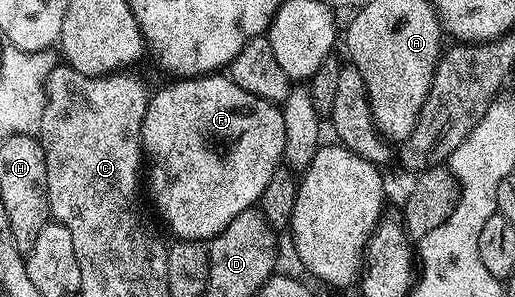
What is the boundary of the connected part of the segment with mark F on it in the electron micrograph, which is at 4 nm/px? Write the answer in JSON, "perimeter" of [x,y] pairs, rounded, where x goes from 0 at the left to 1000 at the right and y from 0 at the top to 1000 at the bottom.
{"perimeter":[[[429,246],[412,253],[392,253],[388,259],[351,259],[344,279],[328,279],[315,306],[299,303],[289,323],[285,380],[278,401],[278,448],[274,451],[274,488],[280,532],[297,566],[287,566],[285,616],[297,626],[297,684],[305,694],[303,721],[320,734],[320,751],[338,778],[344,805],[388,805],[392,811],[412,811],[464,717],[485,707],[505,673],[511,636],[518,636],[518,609],[548,559],[553,532],[553,438],[550,434],[550,380],[544,357],[534,347],[520,347],[517,333],[495,327],[480,313],[480,300],[464,300],[450,266]]]}

